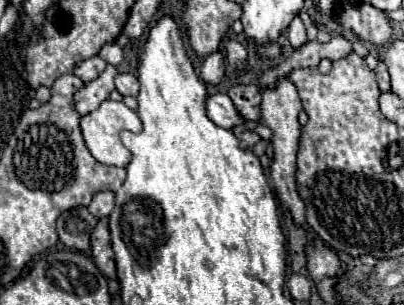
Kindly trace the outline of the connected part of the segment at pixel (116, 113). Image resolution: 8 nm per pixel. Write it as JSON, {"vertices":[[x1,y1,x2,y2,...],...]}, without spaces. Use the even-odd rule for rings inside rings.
{"vertices":[[105,100,95,112,81,118,81,132,93,158,107,166,127,166,127,148,119,140,121,130,141,130,135,110,123,102]]}

